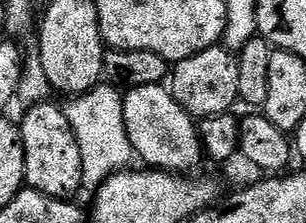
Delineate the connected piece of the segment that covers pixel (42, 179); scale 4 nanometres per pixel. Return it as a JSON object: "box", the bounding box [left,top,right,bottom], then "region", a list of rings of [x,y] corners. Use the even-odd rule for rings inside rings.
{"box":[20,100,83,200],"region":[[[45,100],[37,105],[31,105],[26,110],[27,114],[23,116],[22,122],[20,121],[22,147],[24,148],[24,172],[26,173],[25,185],[49,198],[70,200],[75,197],[74,193],[77,190],[83,189],[80,144],[76,144],[74,129],[69,123],[65,109],[53,106],[51,102]]]}

